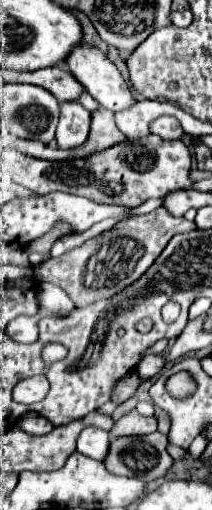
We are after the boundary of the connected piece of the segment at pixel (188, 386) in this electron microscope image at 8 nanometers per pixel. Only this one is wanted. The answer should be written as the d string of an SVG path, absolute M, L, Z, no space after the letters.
M178 372L167 380L166 389L176 398L187 398L196 390L196 383L186 372Z

